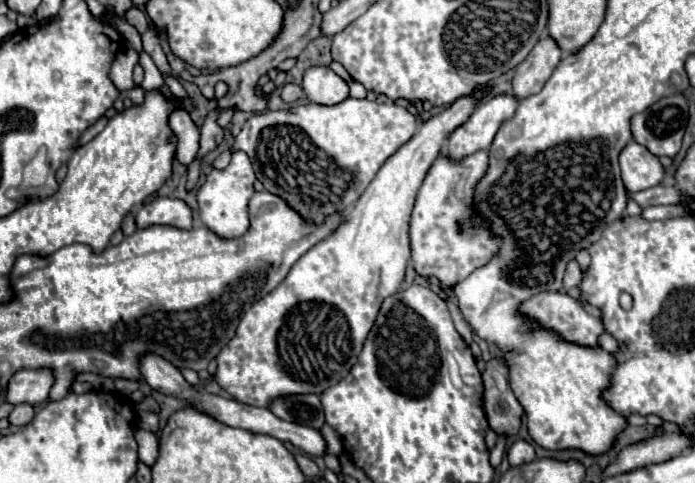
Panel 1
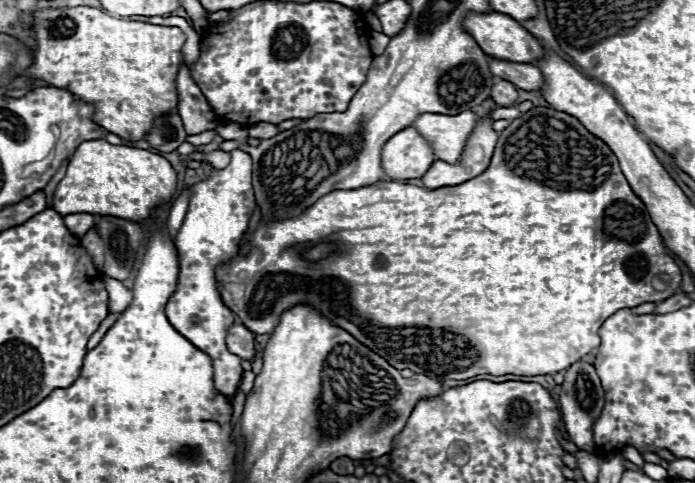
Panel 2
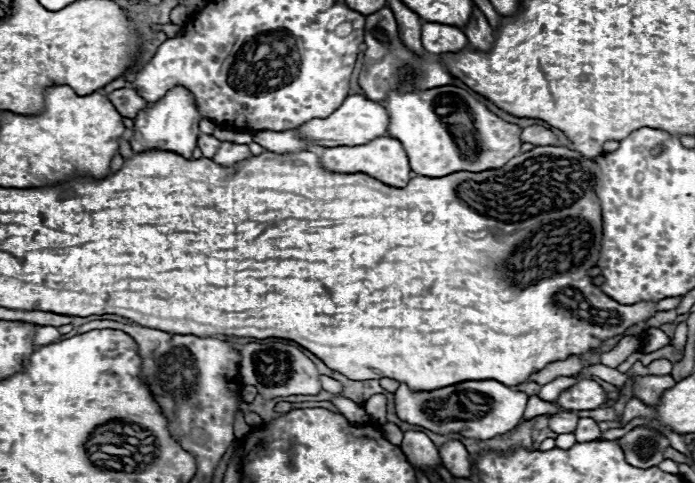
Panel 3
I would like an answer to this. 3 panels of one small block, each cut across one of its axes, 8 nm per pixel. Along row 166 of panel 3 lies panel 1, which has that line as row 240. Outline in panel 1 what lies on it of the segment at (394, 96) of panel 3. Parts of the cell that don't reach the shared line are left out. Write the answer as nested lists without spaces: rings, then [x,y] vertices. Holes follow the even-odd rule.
[[[478,150],[454,162],[442,152],[430,166],[412,210],[410,242],[412,262],[420,276],[436,276],[446,286],[464,280],[472,270],[484,266],[500,248],[500,238],[490,234],[488,224],[474,212],[472,196],[476,182],[486,174],[488,152]]]

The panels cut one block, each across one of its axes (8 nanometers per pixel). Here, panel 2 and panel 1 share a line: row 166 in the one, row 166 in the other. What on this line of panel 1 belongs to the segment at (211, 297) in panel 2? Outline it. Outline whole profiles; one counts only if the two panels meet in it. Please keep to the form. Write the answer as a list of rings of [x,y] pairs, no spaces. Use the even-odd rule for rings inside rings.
[[[240,150],[232,152],[232,160],[224,170],[216,170],[212,168],[204,180],[204,184],[200,188],[196,188],[196,202],[198,202],[198,214],[200,220],[218,236],[230,240],[230,238],[238,238],[242,236],[248,226],[250,226],[250,218],[248,218],[248,200],[254,194],[254,170],[252,164],[248,160],[248,156]]]

